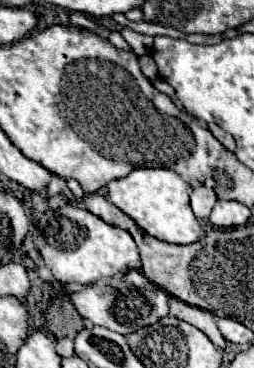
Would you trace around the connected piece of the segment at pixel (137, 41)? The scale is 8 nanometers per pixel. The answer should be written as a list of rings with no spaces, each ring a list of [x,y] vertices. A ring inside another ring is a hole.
[[[128,27],[122,29],[122,35],[124,35],[124,39],[128,41],[128,45],[132,47],[132,51],[134,51],[138,57],[140,57],[140,55],[146,55],[146,53],[150,51],[150,47],[152,47],[152,39],[154,39],[154,37],[150,37],[150,35],[136,33],[136,31],[128,29]]]

